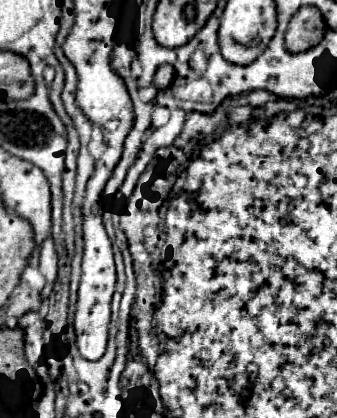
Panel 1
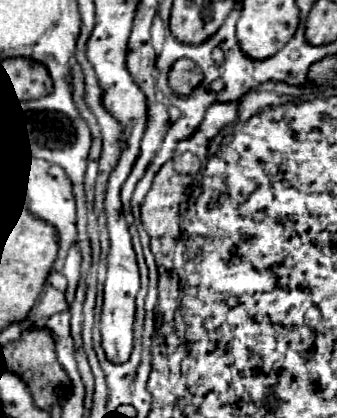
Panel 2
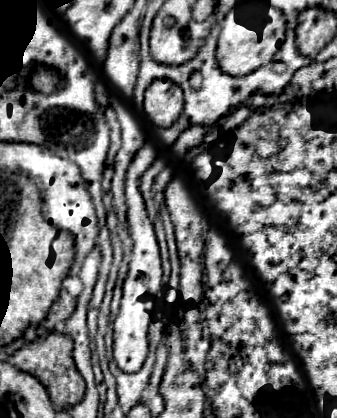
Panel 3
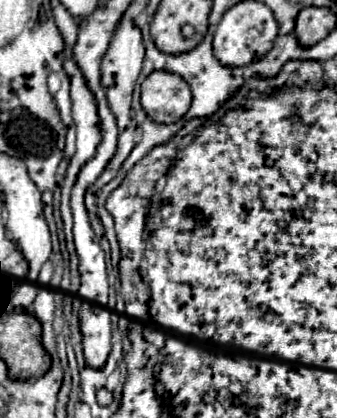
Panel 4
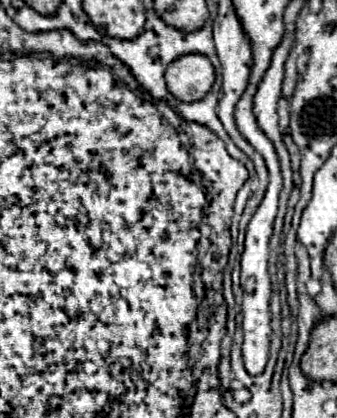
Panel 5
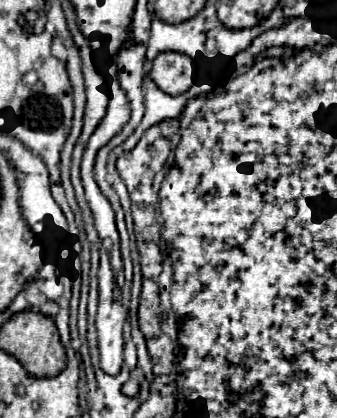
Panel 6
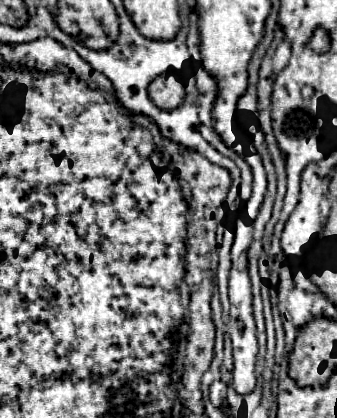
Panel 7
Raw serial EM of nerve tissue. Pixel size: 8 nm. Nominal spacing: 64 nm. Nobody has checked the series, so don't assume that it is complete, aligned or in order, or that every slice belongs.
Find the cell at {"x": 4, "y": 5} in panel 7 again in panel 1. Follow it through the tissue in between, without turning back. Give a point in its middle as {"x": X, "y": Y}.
{"x": 306, "y": 28}

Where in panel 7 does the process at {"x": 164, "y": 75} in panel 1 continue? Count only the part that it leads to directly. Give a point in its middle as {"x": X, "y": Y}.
{"x": 167, "y": 92}

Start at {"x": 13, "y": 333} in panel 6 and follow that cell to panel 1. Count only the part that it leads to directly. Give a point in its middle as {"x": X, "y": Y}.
{"x": 1, "y": 361}

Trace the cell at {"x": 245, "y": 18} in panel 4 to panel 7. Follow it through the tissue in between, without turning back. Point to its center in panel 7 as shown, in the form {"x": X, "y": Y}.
{"x": 89, "y": 17}

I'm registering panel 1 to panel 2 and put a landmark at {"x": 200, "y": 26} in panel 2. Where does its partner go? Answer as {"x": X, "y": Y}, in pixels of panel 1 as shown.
{"x": 182, "y": 29}

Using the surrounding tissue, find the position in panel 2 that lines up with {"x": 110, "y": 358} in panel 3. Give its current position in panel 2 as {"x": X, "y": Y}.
{"x": 98, "y": 352}

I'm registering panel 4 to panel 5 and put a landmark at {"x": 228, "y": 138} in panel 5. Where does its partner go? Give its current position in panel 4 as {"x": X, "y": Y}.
{"x": 122, "y": 164}

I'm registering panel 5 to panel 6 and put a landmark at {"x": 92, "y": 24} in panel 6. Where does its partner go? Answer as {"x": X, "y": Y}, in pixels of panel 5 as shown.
{"x": 270, "y": 29}

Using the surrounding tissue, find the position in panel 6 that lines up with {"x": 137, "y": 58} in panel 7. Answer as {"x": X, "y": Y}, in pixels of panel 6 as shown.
{"x": 201, "y": 39}

